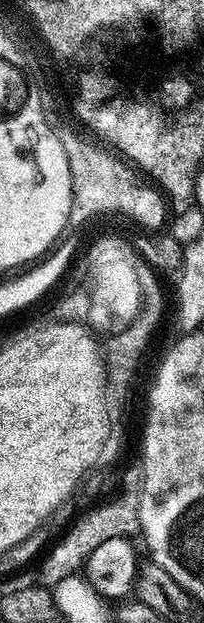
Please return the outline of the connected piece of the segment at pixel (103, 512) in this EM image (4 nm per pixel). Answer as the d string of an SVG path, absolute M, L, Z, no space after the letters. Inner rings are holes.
M130 480L124 489L124 498L119 502L98 507L95 513L88 514L88 517L79 522L79 525L72 530L63 543L51 544L50 549L43 555L45 558L44 563L40 566L39 581L49 588L55 588L59 582L71 578L77 573L76 566L83 567L87 563L90 552L94 552L94 548L98 548L98 544L103 544L105 540L127 538L135 535L139 529L140 487L135 481Z

